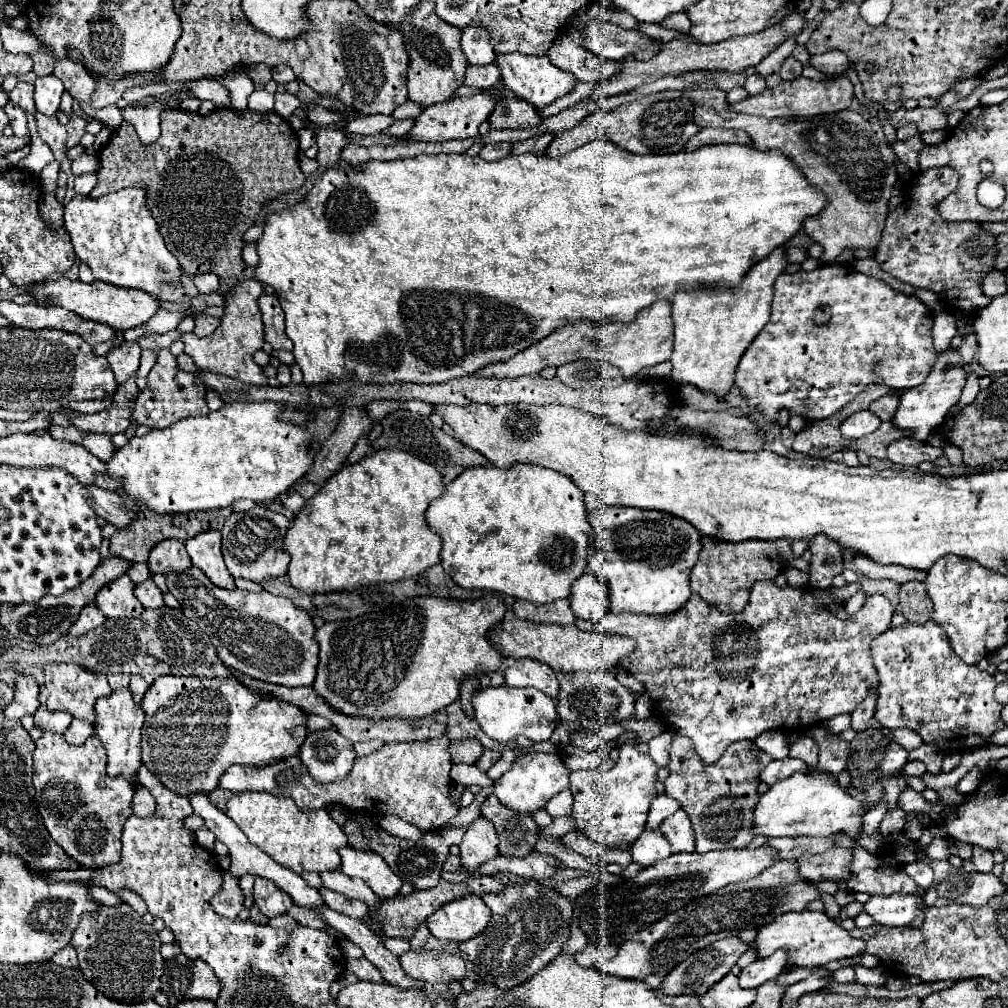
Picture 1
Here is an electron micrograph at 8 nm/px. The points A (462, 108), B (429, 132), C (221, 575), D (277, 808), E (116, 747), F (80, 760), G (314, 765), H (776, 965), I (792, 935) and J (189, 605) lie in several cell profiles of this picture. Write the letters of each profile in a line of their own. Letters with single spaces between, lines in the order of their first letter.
A B
C
D
E
F
G
H
I
J

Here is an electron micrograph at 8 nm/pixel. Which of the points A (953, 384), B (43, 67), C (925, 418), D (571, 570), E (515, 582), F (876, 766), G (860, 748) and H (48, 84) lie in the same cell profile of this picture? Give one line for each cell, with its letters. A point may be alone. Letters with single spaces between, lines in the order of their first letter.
A C
B
D E
F G
H

